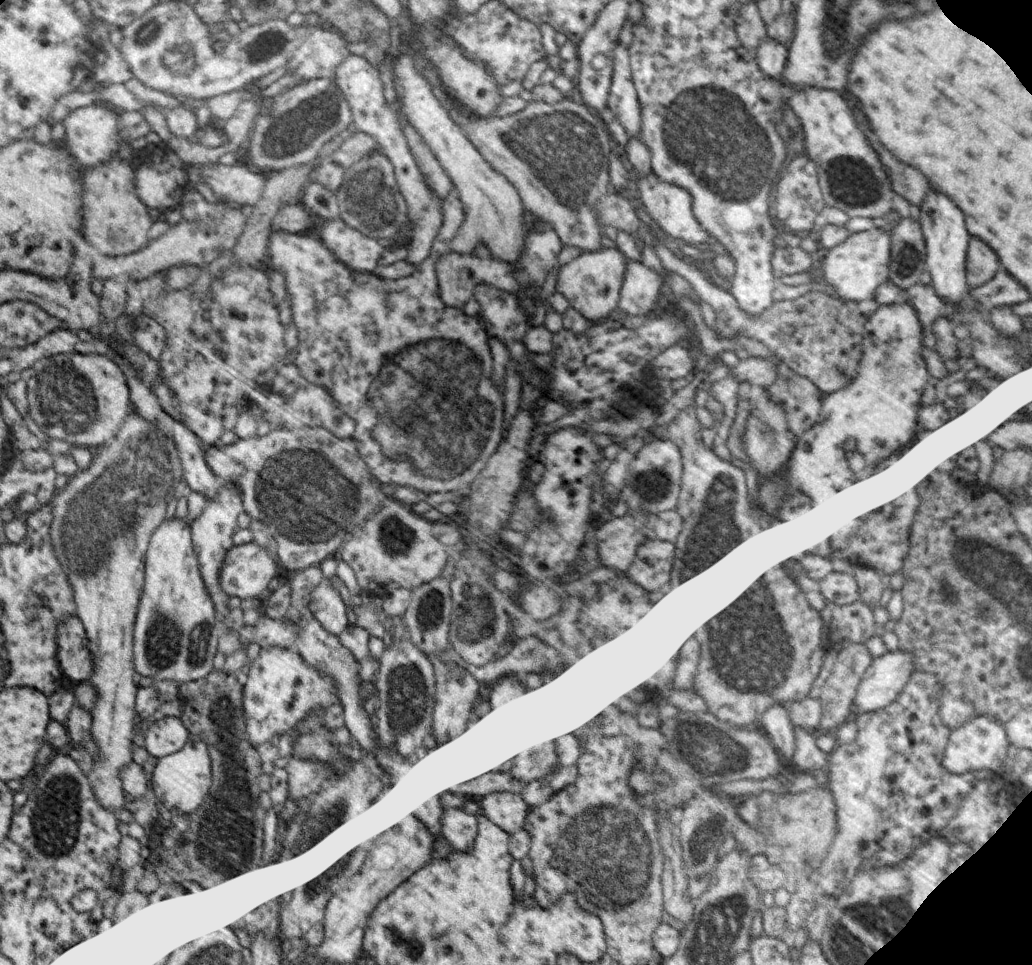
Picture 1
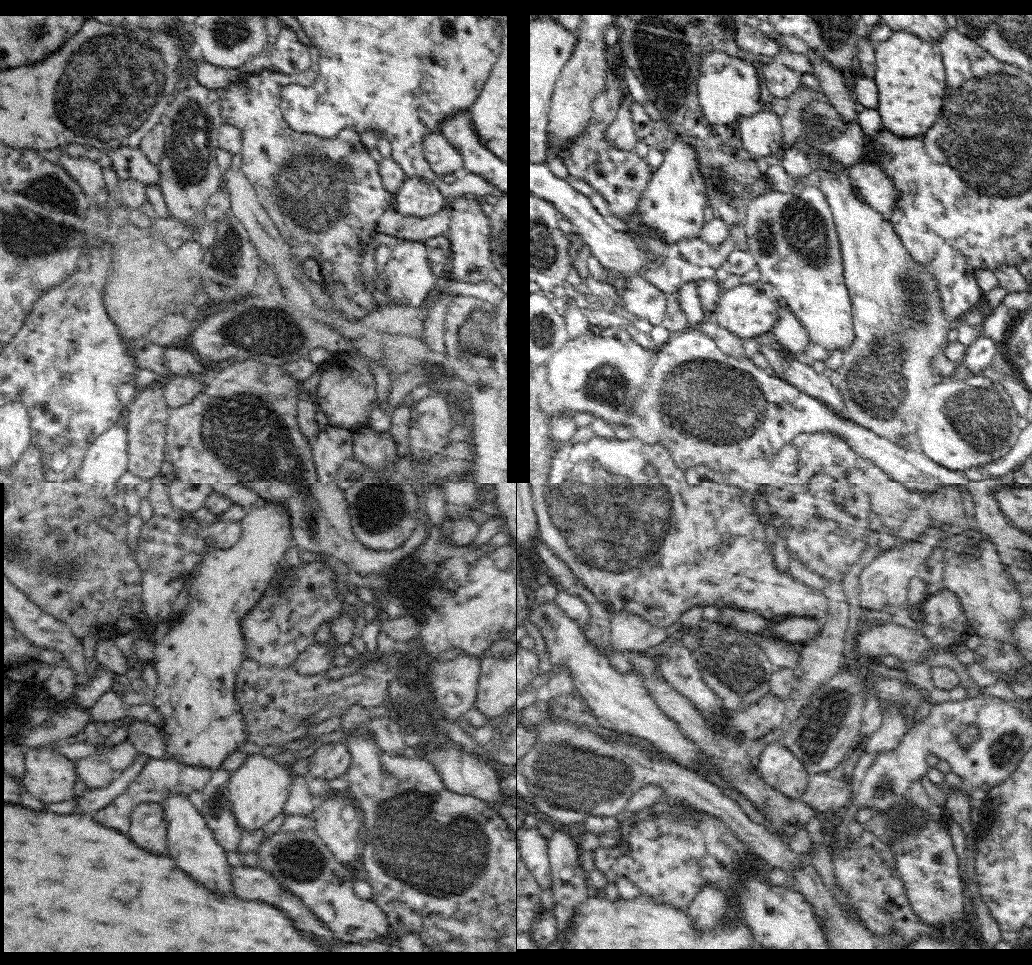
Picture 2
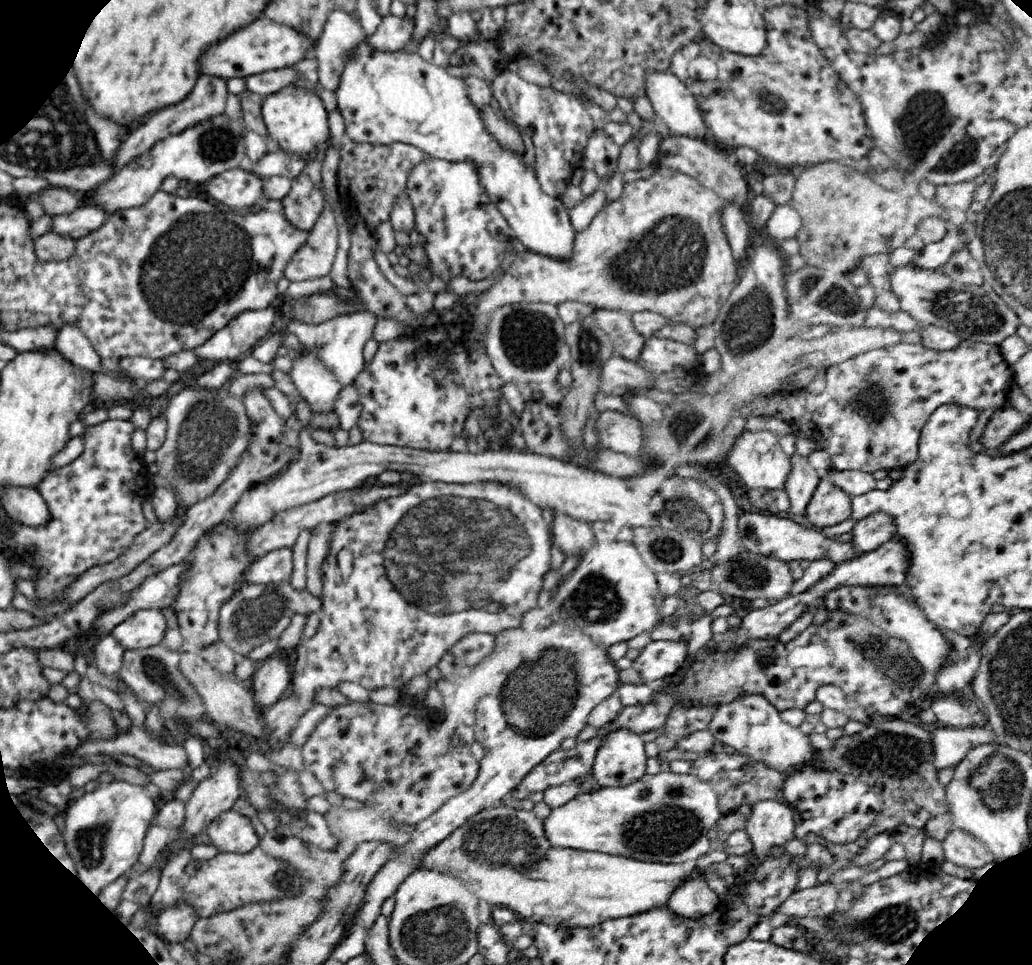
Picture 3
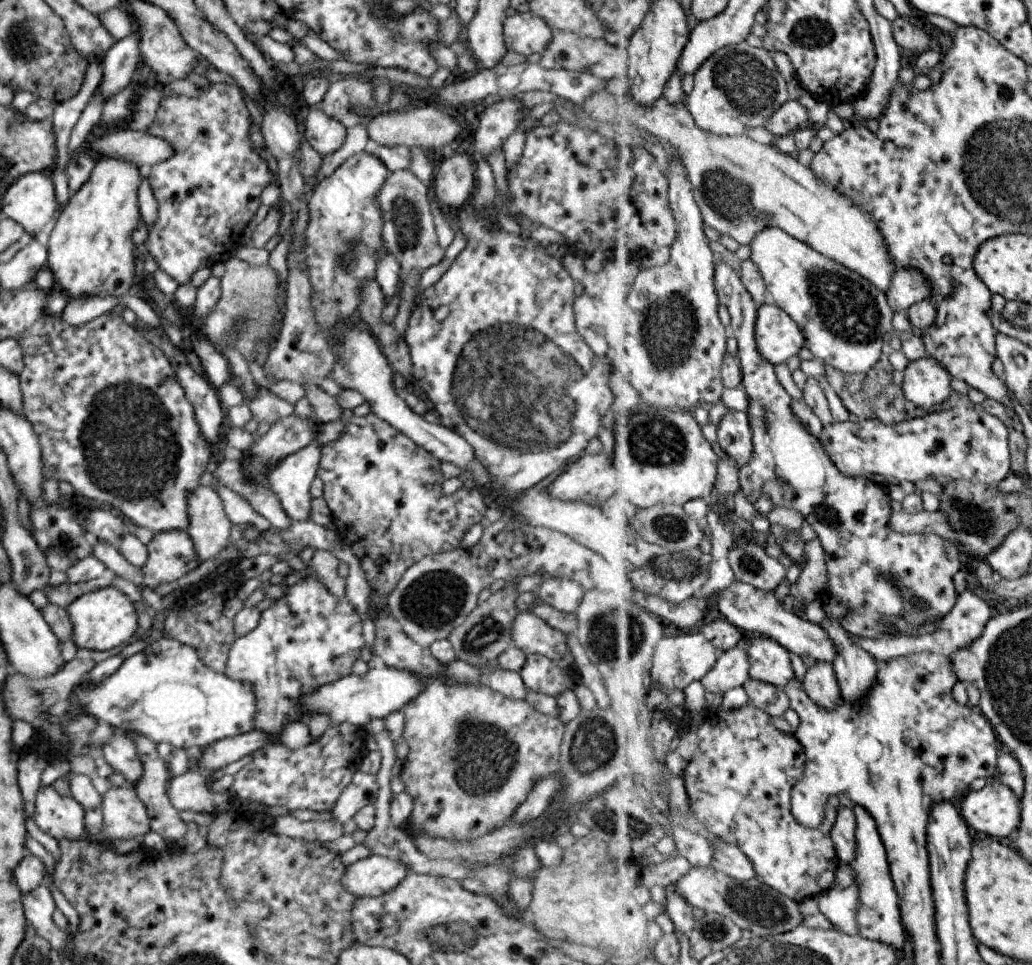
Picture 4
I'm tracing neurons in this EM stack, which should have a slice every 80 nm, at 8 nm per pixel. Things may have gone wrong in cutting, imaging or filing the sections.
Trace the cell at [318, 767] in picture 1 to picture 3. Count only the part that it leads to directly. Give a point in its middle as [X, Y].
[831, 697]

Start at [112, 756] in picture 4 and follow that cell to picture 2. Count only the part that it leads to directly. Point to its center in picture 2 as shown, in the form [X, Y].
[146, 738]

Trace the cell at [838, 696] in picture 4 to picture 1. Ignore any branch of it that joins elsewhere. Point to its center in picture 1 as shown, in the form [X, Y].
[460, 830]

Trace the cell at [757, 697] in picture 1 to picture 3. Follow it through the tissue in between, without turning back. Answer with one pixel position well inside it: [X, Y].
[658, 245]

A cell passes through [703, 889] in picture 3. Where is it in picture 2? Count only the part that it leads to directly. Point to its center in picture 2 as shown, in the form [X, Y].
[872, 185]

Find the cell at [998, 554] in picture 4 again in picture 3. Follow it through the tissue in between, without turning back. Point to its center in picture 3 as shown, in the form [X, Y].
[951, 746]

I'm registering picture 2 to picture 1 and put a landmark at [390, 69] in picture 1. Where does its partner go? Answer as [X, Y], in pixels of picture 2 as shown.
[761, 799]

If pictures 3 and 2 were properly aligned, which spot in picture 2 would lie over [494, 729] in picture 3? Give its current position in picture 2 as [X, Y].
[770, 434]

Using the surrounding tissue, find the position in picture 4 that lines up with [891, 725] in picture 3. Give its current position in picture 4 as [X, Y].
[958, 540]

